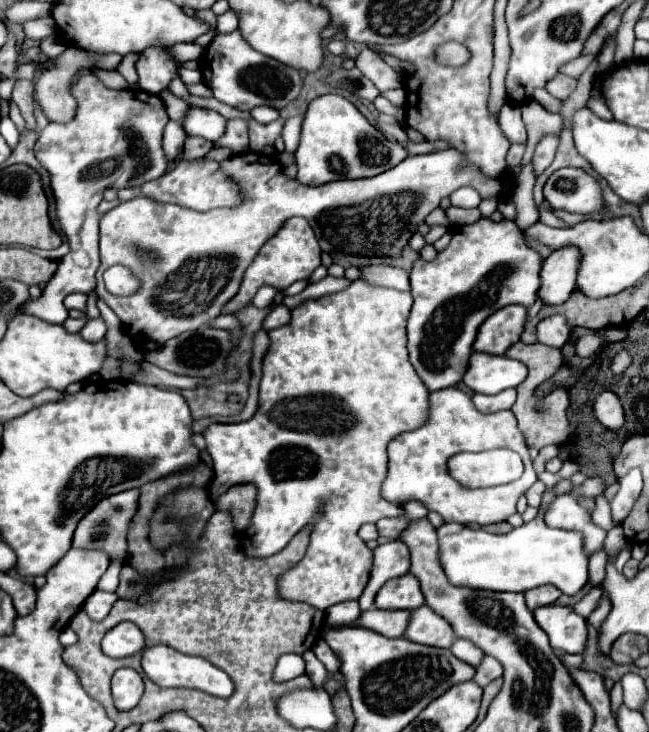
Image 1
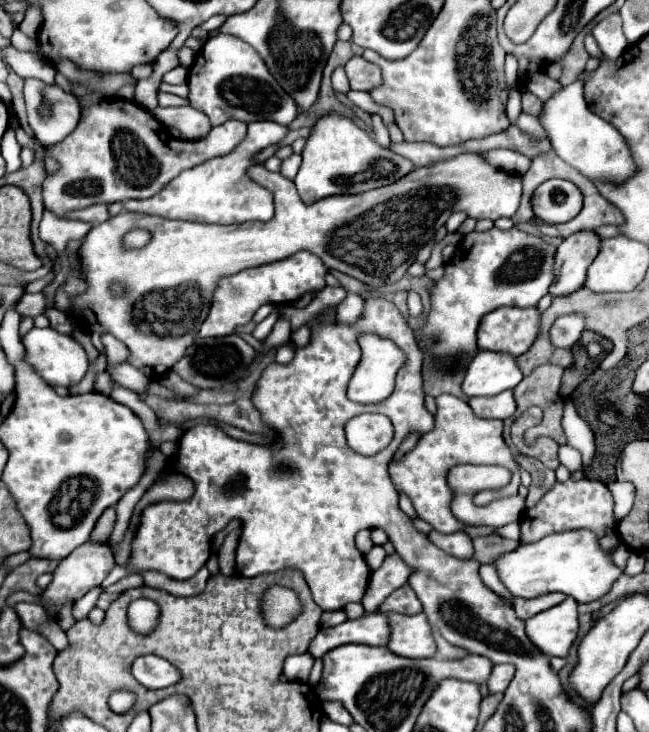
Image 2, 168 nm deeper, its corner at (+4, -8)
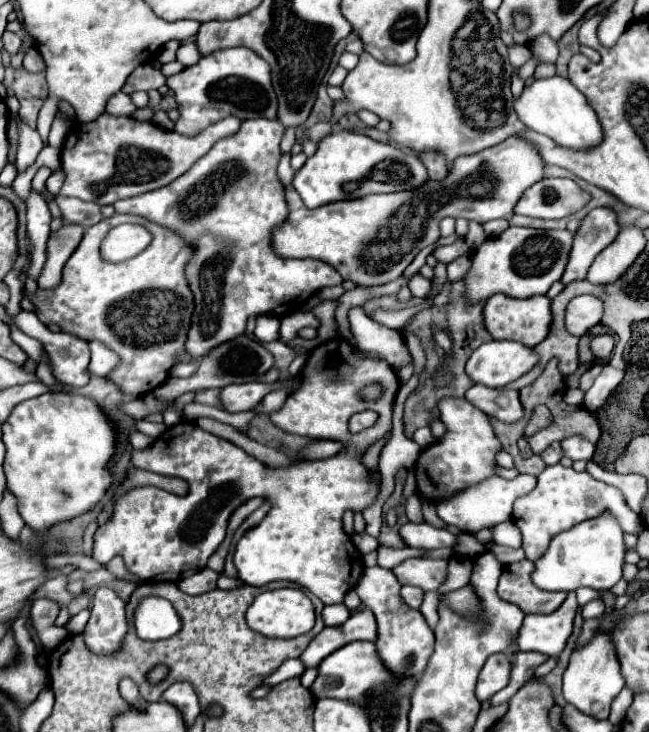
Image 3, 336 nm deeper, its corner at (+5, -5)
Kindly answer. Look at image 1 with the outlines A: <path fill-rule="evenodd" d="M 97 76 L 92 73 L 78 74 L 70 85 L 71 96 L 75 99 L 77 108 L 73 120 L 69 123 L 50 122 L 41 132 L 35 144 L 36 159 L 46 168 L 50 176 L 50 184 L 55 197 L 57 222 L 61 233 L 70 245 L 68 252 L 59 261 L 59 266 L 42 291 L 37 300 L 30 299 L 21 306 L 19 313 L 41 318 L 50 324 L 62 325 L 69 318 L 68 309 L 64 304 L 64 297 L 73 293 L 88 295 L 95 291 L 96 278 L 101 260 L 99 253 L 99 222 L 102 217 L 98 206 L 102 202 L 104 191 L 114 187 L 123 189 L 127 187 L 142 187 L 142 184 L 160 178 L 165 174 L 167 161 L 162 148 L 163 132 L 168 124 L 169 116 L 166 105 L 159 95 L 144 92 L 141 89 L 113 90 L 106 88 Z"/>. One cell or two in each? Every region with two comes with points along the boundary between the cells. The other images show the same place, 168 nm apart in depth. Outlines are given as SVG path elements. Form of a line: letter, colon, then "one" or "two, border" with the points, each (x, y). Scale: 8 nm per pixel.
A: one

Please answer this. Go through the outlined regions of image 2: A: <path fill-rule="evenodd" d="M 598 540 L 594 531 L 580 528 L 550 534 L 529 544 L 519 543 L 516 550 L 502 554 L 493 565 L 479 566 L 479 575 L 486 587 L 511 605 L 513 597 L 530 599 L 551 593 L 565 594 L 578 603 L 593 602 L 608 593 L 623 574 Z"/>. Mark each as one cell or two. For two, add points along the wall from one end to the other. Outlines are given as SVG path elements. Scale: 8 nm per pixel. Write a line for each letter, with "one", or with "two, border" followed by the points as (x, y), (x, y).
A: two, border (493, 564), (502, 585), (512, 597)

